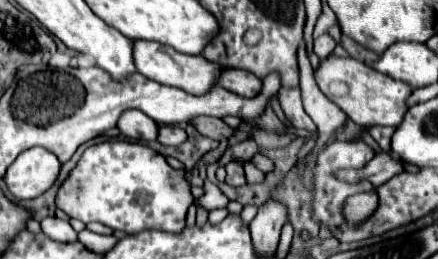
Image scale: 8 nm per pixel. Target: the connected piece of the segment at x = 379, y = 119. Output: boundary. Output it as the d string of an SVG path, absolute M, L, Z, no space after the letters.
M326 58L320 62L320 70L316 72L316 82L324 96L332 100L348 118L356 124L370 126L398 126L408 112L408 96L412 94L412 86L380 74L354 58Z

